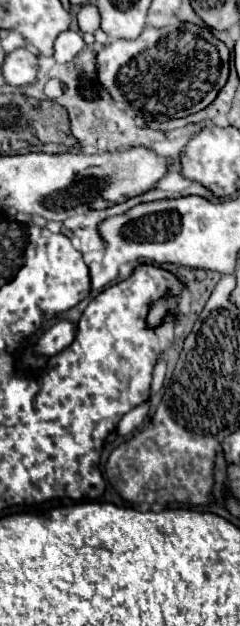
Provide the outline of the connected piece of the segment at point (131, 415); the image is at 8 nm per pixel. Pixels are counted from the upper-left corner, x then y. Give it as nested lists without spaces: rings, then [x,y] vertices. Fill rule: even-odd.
[[[143,402],[141,406],[135,406],[131,412],[127,412],[123,418],[121,418],[121,422],[119,422],[119,434],[121,436],[127,436],[127,434],[131,434],[141,422],[143,422],[143,418],[147,416],[147,412],[149,412],[149,402]]]

